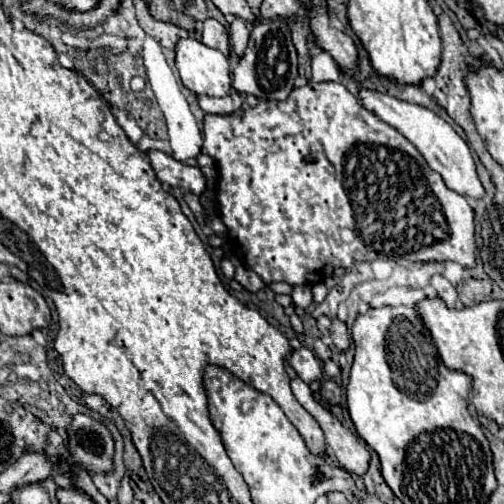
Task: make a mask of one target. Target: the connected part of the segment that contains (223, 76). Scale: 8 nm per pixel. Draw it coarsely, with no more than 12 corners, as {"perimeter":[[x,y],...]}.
{"perimeter":[[195,38],[177,42],[175,66],[195,94],[227,96],[227,56]]}

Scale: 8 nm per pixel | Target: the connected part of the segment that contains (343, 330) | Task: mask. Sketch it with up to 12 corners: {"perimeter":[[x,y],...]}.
{"perimeter":[[339,318],[331,322],[331,340],[339,350],[351,344],[349,330]]}

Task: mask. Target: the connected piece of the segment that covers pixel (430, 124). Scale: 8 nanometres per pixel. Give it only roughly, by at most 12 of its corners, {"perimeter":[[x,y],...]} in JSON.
{"perimeter":[[359,88],[359,106],[399,130],[447,188],[481,198],[469,146],[423,106]]}

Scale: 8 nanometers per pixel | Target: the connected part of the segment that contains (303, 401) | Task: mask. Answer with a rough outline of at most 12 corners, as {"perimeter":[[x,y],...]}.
{"perimeter":[[301,378],[291,380],[299,404],[319,422],[325,444],[347,472],[369,466],[369,450]]}

